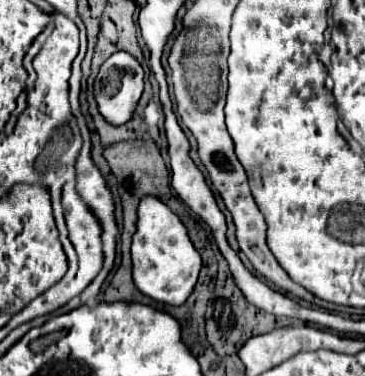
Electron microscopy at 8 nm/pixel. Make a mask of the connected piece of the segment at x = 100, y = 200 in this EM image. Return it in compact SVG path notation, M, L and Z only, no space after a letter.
M82 124L80 128L82 128L82 150L80 150L78 162L76 162L76 190L78 190L80 198L82 198L82 202L86 204L86 208L98 218L98 222L100 222L100 226L102 226L102 252L104 252L104 264L102 264L100 274L90 282L90 286L84 288L84 292L78 296L80 302L86 304L86 302L90 302L90 300L94 300L94 298L98 296L100 286L102 286L106 274L110 272L110 268L112 268L112 264L114 264L114 246L116 246L118 228L116 228L116 218L114 218L114 200L112 200L112 194L110 194L110 190L108 190L106 182L104 182L104 176L100 174L100 170L94 166L94 162L92 162L92 158L90 158L90 134L88 134L88 128L86 128L84 124Z

